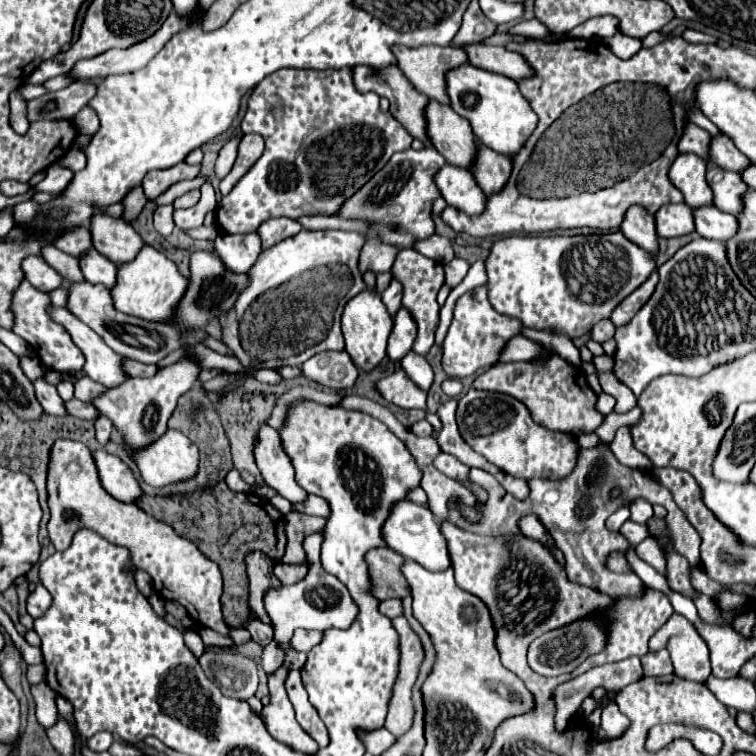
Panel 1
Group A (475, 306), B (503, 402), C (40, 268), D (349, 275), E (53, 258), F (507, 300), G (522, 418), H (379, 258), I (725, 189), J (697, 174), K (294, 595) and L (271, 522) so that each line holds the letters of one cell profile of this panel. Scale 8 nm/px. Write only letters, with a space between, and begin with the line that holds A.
A
B G
C
D
E
F
H
I
J
K
L

